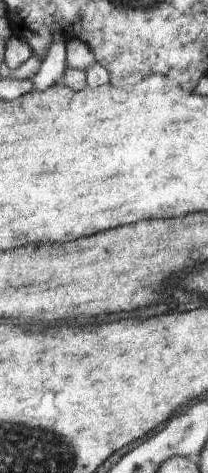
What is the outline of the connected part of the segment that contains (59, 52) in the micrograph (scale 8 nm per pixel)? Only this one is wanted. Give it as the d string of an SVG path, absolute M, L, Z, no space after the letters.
M54 28L54 46L50 46L52 50L48 52L46 60L43 60L38 74L31 80L34 83L34 90L44 92L50 86L64 85L62 76L64 76L64 70L67 67L65 47L62 32L59 28Z

